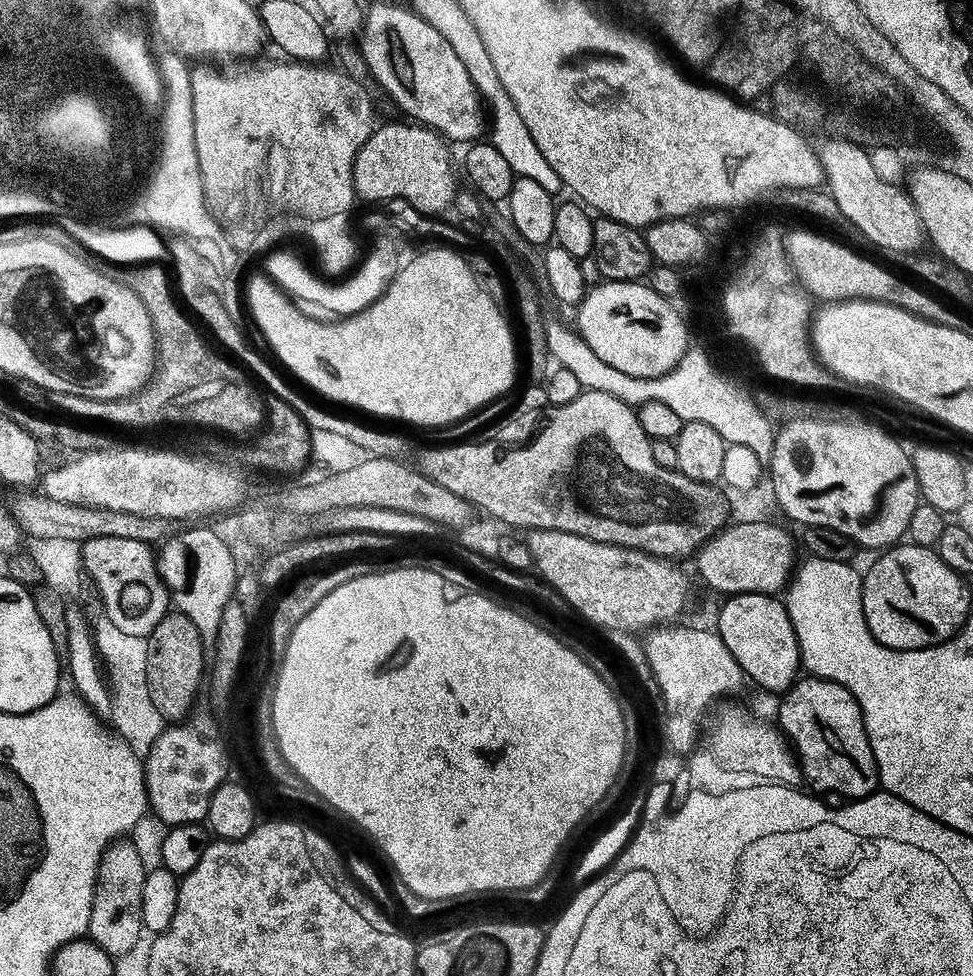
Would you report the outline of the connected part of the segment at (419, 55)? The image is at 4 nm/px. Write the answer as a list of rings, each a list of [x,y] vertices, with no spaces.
[[[390,2],[370,4],[365,13],[360,47],[373,81],[377,81],[393,102],[408,115],[405,117],[434,129],[454,144],[470,144],[483,137],[484,124],[486,130],[486,108],[481,93],[470,76],[469,68],[458,57],[454,46],[414,10]]]

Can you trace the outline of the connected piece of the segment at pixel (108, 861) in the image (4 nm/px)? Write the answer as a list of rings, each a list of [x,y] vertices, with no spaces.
[[[131,839],[113,840],[102,854],[96,871],[96,889],[92,895],[92,909],[86,936],[98,946],[102,946],[102,950],[106,950],[106,954],[113,958],[133,949],[138,930],[144,926],[142,886],[146,882],[147,873]]]

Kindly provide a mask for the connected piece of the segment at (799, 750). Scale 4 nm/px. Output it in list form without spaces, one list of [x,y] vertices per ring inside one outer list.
[[[808,674],[797,679],[779,700],[778,727],[798,757],[803,779],[806,784],[808,780],[807,787],[813,793],[837,792],[848,796],[844,798],[859,798],[877,791],[880,775],[874,750],[870,750],[862,710],[846,686]]]

